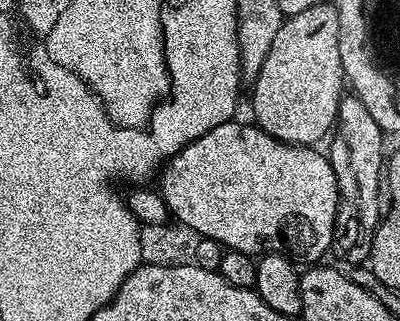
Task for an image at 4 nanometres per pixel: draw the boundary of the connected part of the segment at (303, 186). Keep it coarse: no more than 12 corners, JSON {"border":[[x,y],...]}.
{"border":[[225,121],[164,162],[180,224],[225,249],[330,252],[317,147]]}

